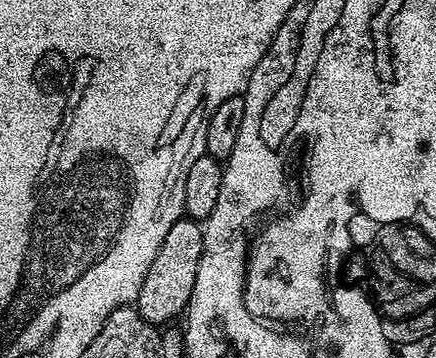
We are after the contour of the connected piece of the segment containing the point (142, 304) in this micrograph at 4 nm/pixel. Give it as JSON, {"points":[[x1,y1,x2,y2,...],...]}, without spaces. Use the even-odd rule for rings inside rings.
{"points":[[181,219,166,231,166,239,162,239,162,247,158,247,158,255,154,255,154,263,150,263,150,271,146,271,146,279,142,282,142,291,138,291,138,299,134,308,157,327,167,326,183,314,190,303,190,295,194,291,194,279,198,275,198,263,202,259,204,246,204,230,201,222]]}

